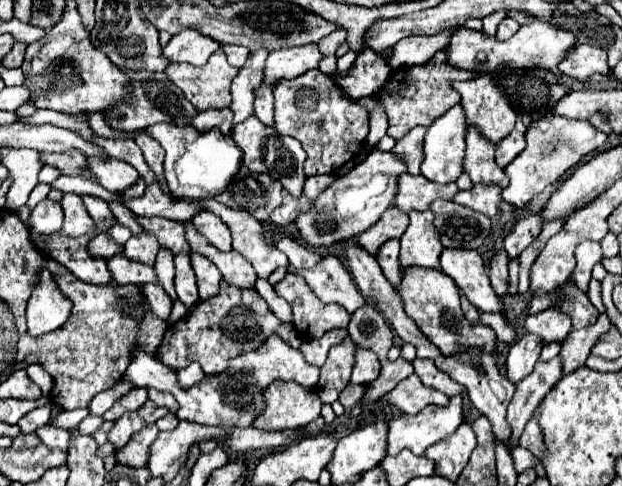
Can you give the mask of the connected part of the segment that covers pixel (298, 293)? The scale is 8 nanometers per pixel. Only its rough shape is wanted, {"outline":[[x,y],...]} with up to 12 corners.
{"outline":[[286,273],[274,285],[292,307],[294,327],[318,339],[346,327],[348,311],[324,307],[304,279]]}

